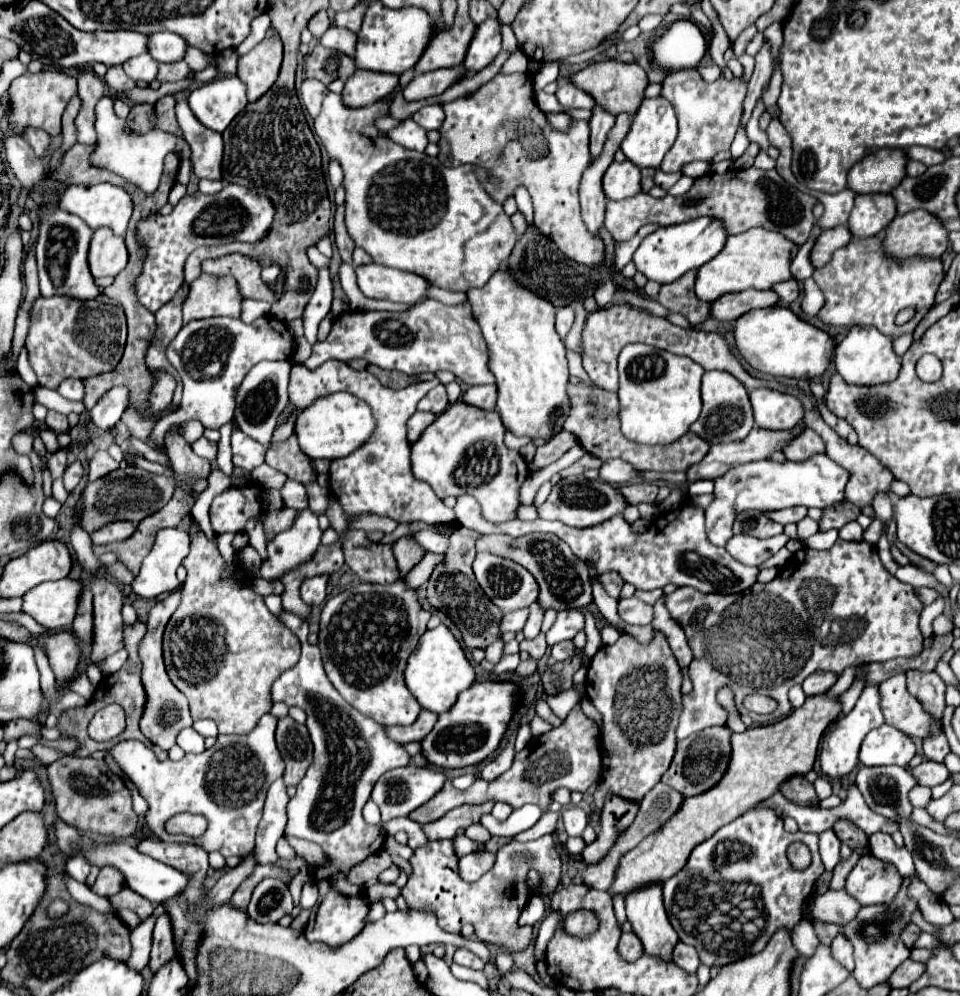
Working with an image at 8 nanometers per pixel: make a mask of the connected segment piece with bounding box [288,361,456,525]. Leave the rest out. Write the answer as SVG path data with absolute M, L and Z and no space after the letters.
M328 361L316 369L306 369L304 365L292 367L288 391L290 391L290 403L296 405L298 409L308 407L312 399L318 399L336 391L348 391L360 397L362 401L366 401L376 419L376 431L372 433L372 443L364 443L364 447L358 447L352 455L330 463L328 489L342 505L348 521L358 519L362 515L386 515L396 523L414 523L414 521L422 521L426 525L456 523L454 511L448 509L434 495L434 491L426 483L418 481L410 471L410 443L406 439L406 421L416 411L418 401L432 387L436 387L436 383L440 381L434 379L434 381L414 383L414 385L408 385L406 389L394 391L384 387L372 373L356 371L340 361Z

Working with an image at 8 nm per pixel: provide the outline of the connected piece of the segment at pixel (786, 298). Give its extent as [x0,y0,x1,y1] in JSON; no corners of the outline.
[772,279,800,305]

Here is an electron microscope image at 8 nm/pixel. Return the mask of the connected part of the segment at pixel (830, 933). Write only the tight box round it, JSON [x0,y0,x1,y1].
[812,919,840,945]

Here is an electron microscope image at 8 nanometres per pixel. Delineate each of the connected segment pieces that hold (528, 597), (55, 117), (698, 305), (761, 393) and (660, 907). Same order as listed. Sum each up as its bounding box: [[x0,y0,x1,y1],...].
[[474,551,538,609],[6,69,78,137],[658,271,710,325],[750,389,804,429],[626,883,678,959]]

